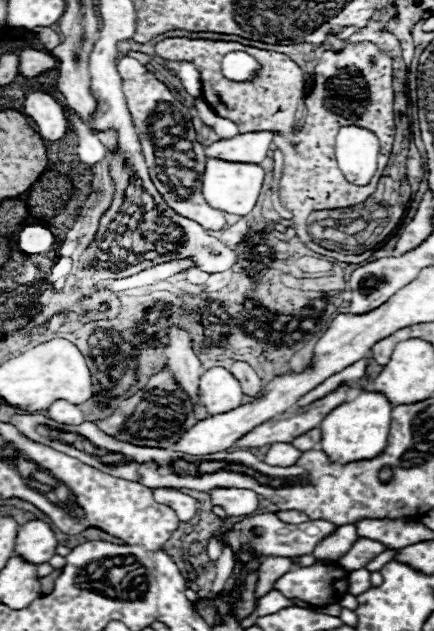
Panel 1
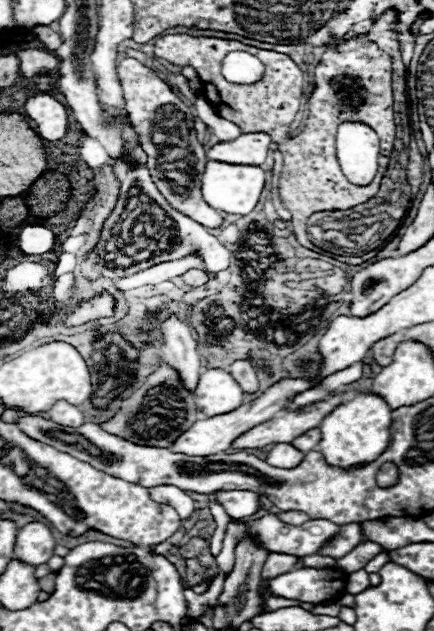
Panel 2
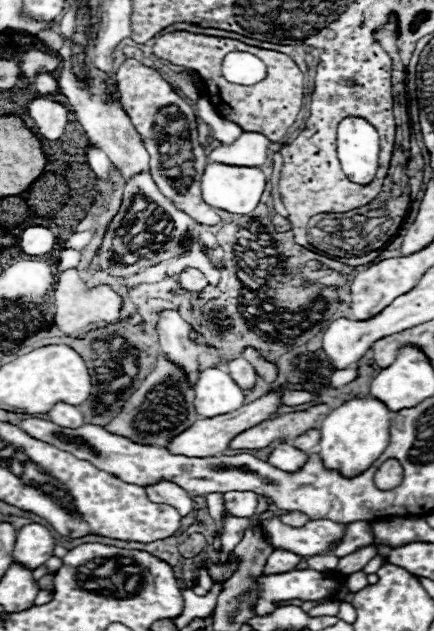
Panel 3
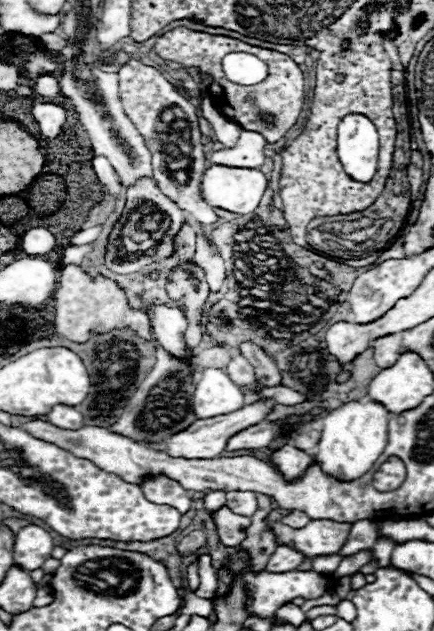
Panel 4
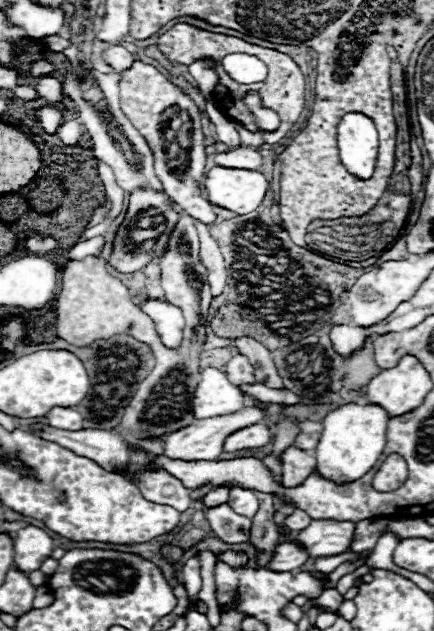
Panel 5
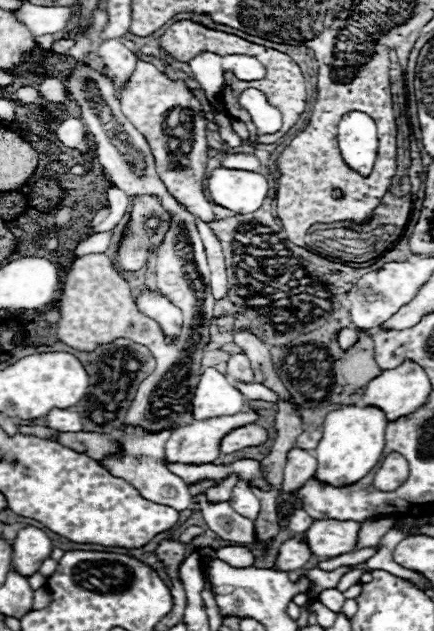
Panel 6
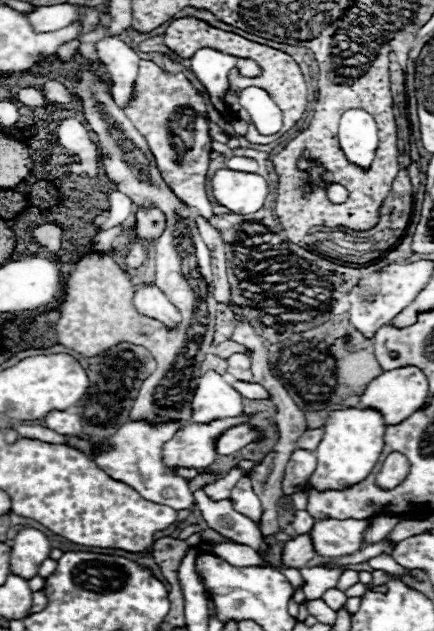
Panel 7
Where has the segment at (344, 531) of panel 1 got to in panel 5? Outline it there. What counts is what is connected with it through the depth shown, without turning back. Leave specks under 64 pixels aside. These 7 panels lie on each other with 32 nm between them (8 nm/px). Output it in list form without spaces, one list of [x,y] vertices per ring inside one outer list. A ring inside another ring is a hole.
[[[378,518],[378,520],[364,520],[358,522],[354,528],[354,538],[348,548],[348,552],[362,552],[362,550],[372,550],[376,540],[382,536],[384,526],[388,524],[388,518]]]

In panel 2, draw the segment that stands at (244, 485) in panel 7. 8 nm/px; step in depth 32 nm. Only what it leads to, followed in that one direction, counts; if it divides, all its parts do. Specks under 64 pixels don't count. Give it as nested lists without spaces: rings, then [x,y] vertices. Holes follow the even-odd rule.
[[[224,490],[214,494],[232,518],[250,518],[258,510],[258,494],[250,490]]]

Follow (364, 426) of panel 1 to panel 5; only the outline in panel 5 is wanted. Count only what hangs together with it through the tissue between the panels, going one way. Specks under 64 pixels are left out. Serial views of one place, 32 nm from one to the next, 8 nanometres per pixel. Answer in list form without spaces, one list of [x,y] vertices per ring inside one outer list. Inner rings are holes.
[[[344,404],[326,414],[322,420],[322,438],[316,446],[320,474],[336,484],[346,484],[362,478],[376,464],[386,446],[388,420],[388,412],[378,404]]]

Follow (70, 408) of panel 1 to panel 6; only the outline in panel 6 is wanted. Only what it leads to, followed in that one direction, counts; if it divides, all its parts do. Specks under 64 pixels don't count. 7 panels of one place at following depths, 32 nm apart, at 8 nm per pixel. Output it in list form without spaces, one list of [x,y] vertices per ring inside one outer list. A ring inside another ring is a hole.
[[[50,410],[46,416],[46,426],[52,430],[62,430],[62,432],[80,432],[82,430],[82,418],[78,412],[72,410]]]

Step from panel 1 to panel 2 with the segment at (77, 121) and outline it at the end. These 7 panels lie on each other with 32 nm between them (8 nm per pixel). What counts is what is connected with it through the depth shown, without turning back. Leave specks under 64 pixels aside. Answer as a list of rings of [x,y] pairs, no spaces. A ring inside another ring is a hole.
[[[80,128],[80,134],[82,134],[82,144],[80,144],[80,158],[90,166],[90,168],[100,168],[104,162],[108,162],[108,154],[106,150],[98,144],[98,140],[90,138],[82,128]]]

